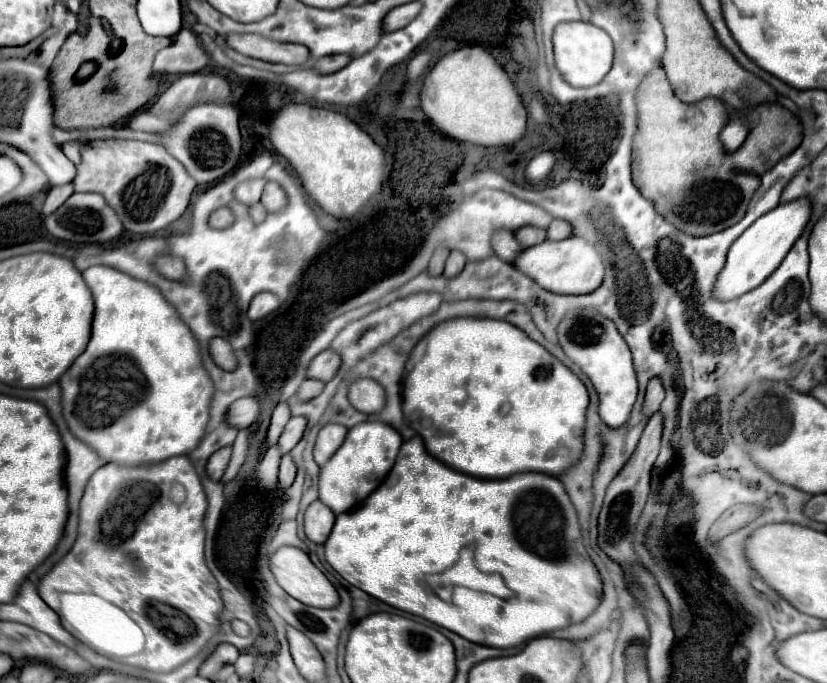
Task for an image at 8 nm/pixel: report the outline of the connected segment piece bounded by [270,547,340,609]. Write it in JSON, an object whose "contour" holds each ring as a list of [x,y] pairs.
{"contour":[[[282,547],[270,559],[270,569],[280,587],[312,607],[336,607],[340,595],[328,577],[298,547]]]}

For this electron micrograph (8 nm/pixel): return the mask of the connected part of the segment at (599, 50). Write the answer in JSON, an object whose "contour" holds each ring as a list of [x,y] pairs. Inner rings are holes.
{"contour":[[[572,21],[572,23],[560,23],[554,29],[556,67],[572,87],[594,87],[594,85],[598,85],[612,67],[612,55],[614,55],[614,49],[612,49],[610,35],[592,23]]]}

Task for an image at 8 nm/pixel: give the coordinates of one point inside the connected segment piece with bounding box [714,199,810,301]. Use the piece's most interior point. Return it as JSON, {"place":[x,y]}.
{"place":[761,248]}

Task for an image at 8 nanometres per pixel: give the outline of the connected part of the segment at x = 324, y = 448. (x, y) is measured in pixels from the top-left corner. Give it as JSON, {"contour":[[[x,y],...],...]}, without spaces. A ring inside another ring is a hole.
{"contour":[[[326,425],[320,429],[318,439],[316,439],[316,447],[314,447],[314,461],[322,467],[332,455],[334,451],[342,445],[344,437],[346,437],[348,429],[344,425]]]}

